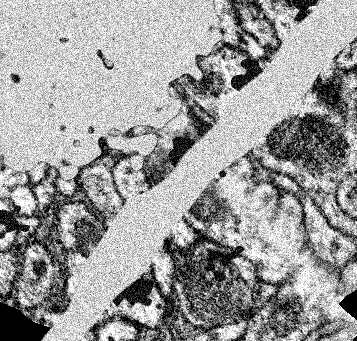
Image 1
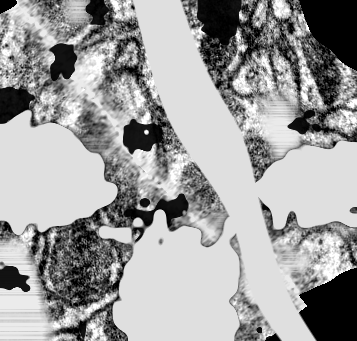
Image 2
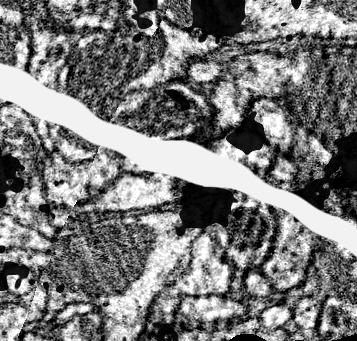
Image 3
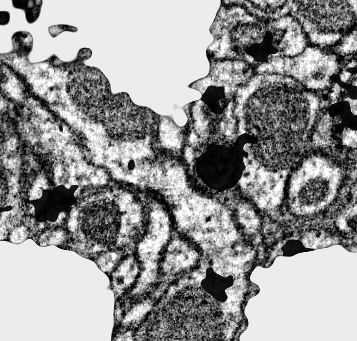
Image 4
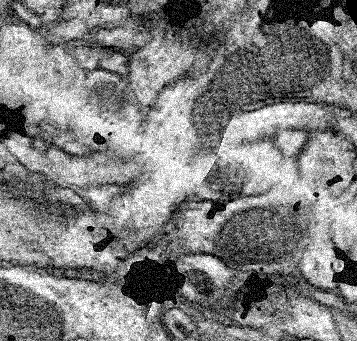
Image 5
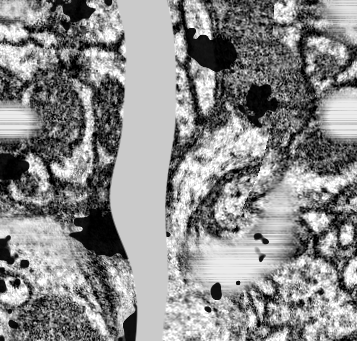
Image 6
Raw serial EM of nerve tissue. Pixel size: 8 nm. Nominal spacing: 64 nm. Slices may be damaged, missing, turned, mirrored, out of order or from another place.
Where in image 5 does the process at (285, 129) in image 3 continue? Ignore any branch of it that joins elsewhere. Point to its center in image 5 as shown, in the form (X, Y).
(99, 198)

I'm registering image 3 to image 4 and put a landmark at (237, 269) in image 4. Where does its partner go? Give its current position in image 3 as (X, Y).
(271, 63)

